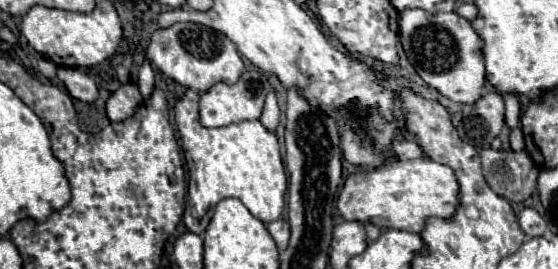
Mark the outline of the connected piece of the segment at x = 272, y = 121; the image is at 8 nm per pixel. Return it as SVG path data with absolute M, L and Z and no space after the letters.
M270 92L266 96L266 106L264 106L264 114L260 116L260 122L268 128L268 130L276 130L278 126L278 116L280 116L280 108L278 108L278 102L276 102L276 94Z

